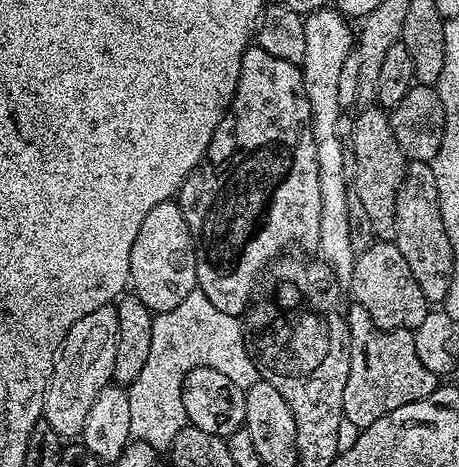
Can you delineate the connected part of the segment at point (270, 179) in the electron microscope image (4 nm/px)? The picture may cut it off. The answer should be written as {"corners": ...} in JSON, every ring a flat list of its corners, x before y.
{"corners":[[257,44,243,52,231,106,221,123,217,123,207,154,183,180,177,200,193,235,197,267,195,284,205,299,209,299,217,311,225,311,225,315,242,318,248,312,259,272,267,264,270,266,282,249,300,245,303,249,314,250,318,246,321,181,311,130,311,108,299,65,277,59,277,55,269,55,269,51]]}

